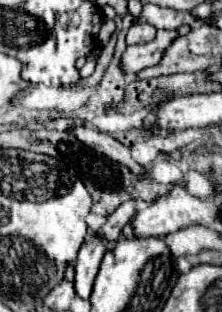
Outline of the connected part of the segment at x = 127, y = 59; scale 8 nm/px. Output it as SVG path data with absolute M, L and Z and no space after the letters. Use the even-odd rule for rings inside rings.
M157 31L157 37L143 45L129 45L121 55L119 67L125 75L137 75L143 69L157 65L163 57L163 51L173 43L177 31Z

